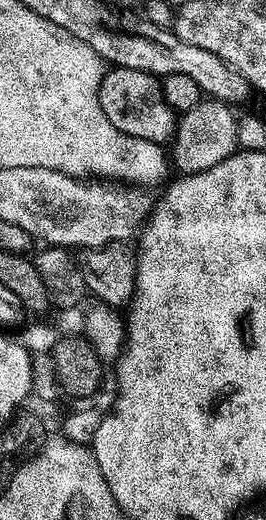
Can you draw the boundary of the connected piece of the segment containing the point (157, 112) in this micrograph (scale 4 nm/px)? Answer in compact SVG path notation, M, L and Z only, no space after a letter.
M110 68L101 80L99 103L107 119L111 119L111 123L115 123L119 131L132 137L147 139L156 145L164 146L172 142L177 131L178 114L174 113L165 101L160 80L147 71Z

